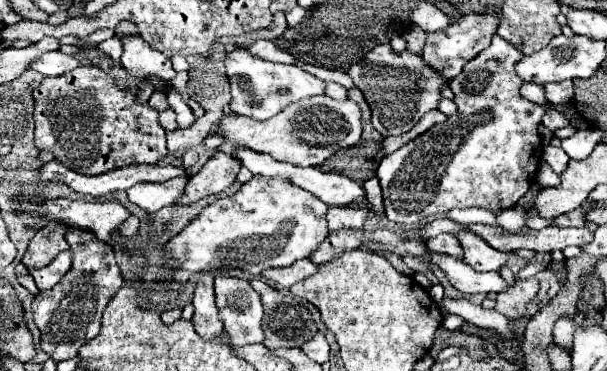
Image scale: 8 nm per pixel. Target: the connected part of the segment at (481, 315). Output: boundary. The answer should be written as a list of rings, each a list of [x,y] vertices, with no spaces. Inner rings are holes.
[[[443,299],[443,305],[449,313],[461,315],[467,323],[475,325],[475,327],[483,327],[489,331],[497,331],[503,339],[511,339],[513,333],[509,331],[509,323],[507,319],[491,309],[483,309],[477,305],[471,305],[467,299]]]

